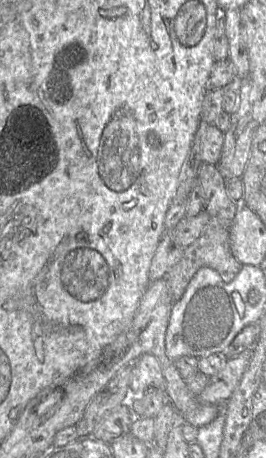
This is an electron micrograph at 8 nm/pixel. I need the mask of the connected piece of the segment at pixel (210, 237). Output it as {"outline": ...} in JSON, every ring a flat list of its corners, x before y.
{"outline":[[202,163,199,167,198,182,204,193,204,208,210,220,200,236,185,248,182,258,165,274,173,303,184,294,186,287,195,273,202,267,217,271,225,283,232,281,242,268,242,264,234,257,229,244,229,230,237,211,237,203,226,192,226,180,219,172,218,166]]}

